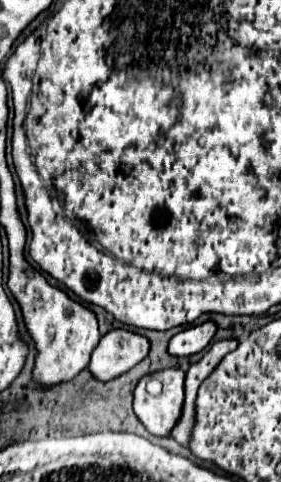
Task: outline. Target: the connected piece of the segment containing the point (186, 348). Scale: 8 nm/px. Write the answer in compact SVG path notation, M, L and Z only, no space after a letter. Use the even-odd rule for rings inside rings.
M205 322L199 326L191 326L179 334L175 334L167 346L171 356L191 356L201 352L213 338L217 326L213 322Z

